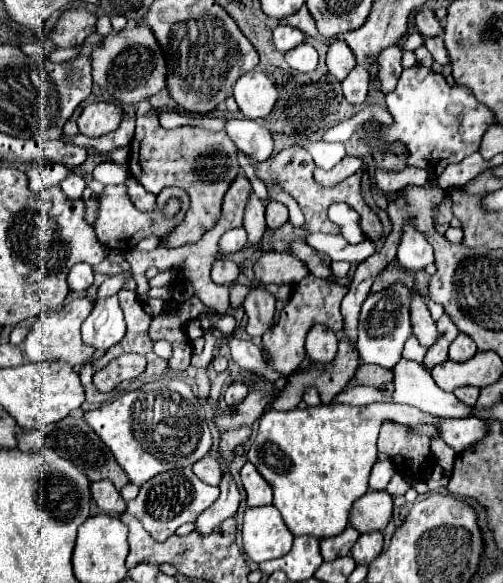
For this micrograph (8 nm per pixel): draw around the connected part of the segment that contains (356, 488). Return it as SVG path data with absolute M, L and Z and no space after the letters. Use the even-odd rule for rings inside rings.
M376 402L363 407L329 403L303 411L265 411L247 457L273 487L273 505L281 511L293 535L325 539L339 535L347 527L351 505L369 489L369 473L379 455L377 437L381 423L391 419L400 419L401 425L410 427L435 425L443 441L455 447L455 451L465 451L487 435L487 419L441 419L398 403Z

